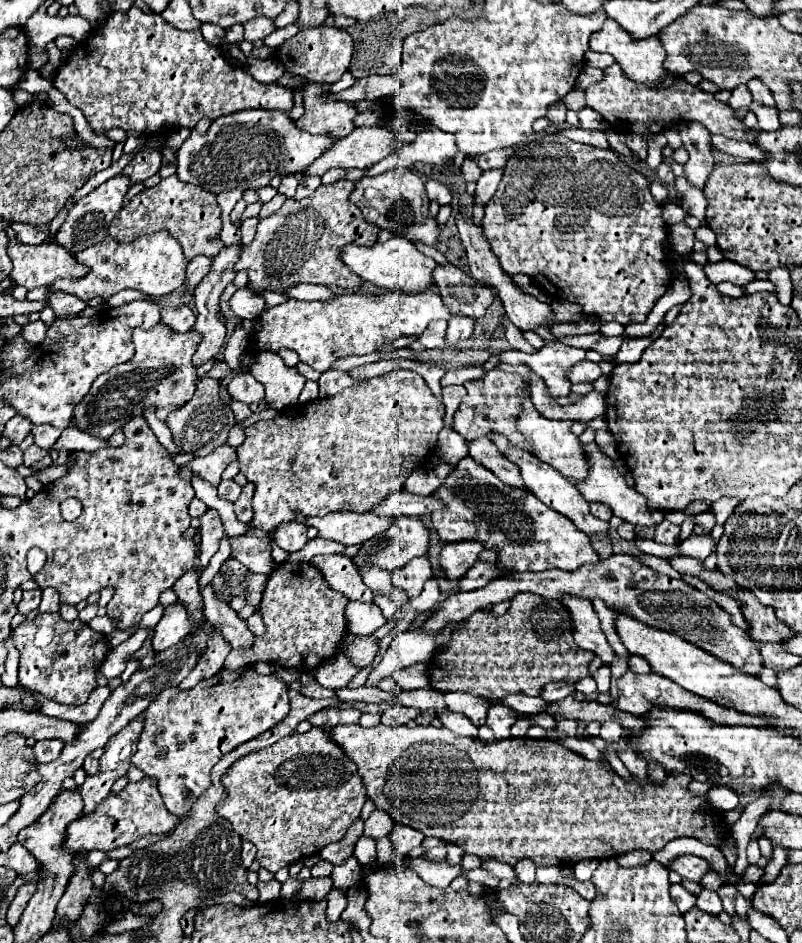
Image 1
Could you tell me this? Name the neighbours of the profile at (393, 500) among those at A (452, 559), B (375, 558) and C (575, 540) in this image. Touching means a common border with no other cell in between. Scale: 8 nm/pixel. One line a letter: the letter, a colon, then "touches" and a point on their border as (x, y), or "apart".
A: apart
B: touches (407, 515)
C: touches (440, 501)

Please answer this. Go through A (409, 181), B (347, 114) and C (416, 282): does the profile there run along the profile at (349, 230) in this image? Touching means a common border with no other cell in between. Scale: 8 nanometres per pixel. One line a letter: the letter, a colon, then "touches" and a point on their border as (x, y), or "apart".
A: touches (361, 210)
B: apart
C: touches (347, 265)

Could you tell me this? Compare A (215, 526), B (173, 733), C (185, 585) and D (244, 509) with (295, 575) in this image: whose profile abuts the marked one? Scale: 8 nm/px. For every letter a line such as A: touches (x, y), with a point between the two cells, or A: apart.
A: apart
B: touches (234, 670)
C: apart
D: apart

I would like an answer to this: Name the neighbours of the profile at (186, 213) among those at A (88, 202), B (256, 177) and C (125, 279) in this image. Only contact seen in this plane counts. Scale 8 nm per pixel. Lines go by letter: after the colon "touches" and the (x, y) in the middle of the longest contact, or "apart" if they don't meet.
A: touches (111, 220)
B: touches (196, 184)
C: touches (154, 232)

